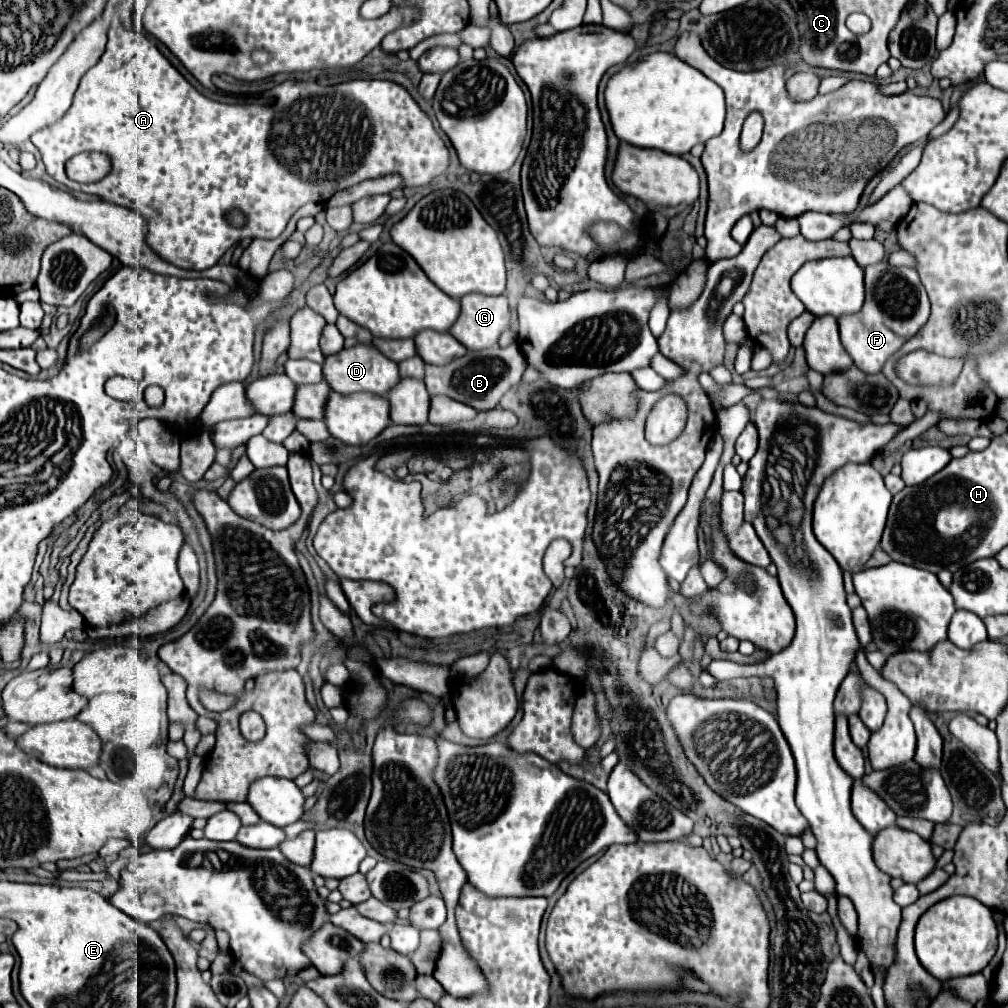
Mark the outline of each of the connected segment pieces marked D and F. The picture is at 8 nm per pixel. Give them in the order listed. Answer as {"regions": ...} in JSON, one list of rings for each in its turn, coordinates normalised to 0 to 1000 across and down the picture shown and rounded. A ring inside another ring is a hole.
{"regions":[[[[355,340],[347,346],[339,346],[337,350],[331,350],[323,354],[321,358],[321,376],[329,384],[329,388],[347,392],[347,390],[371,390],[371,392],[383,392],[391,382],[395,382],[395,362],[391,358],[385,358],[369,340],[361,342]]],[[[881,259],[863,263],[859,271],[859,299],[855,309],[831,316],[837,346],[857,370],[873,370],[877,360],[907,334],[923,314],[923,299],[913,275],[903,265],[885,265]],[[879,305],[879,313],[877,307]]]]}

